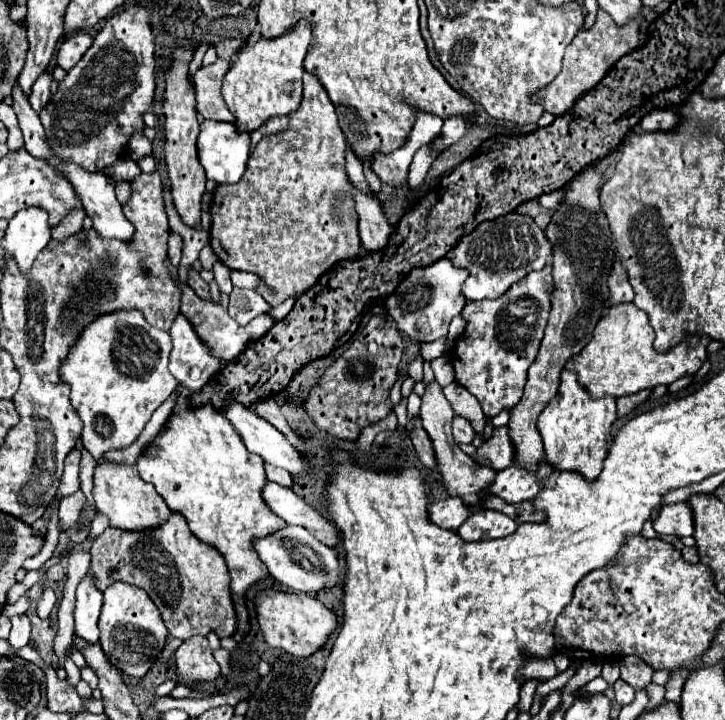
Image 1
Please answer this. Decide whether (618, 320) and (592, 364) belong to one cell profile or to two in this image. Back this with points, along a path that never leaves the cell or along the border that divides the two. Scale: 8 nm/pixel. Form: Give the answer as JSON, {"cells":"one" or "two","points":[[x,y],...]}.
{"cells":"one","points":[[605,371],[596,369]]}

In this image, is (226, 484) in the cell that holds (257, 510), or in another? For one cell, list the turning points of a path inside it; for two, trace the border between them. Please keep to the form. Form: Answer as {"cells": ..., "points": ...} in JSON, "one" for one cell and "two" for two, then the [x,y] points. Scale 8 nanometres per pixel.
{"cells":"one","points":[[243,495]]}

